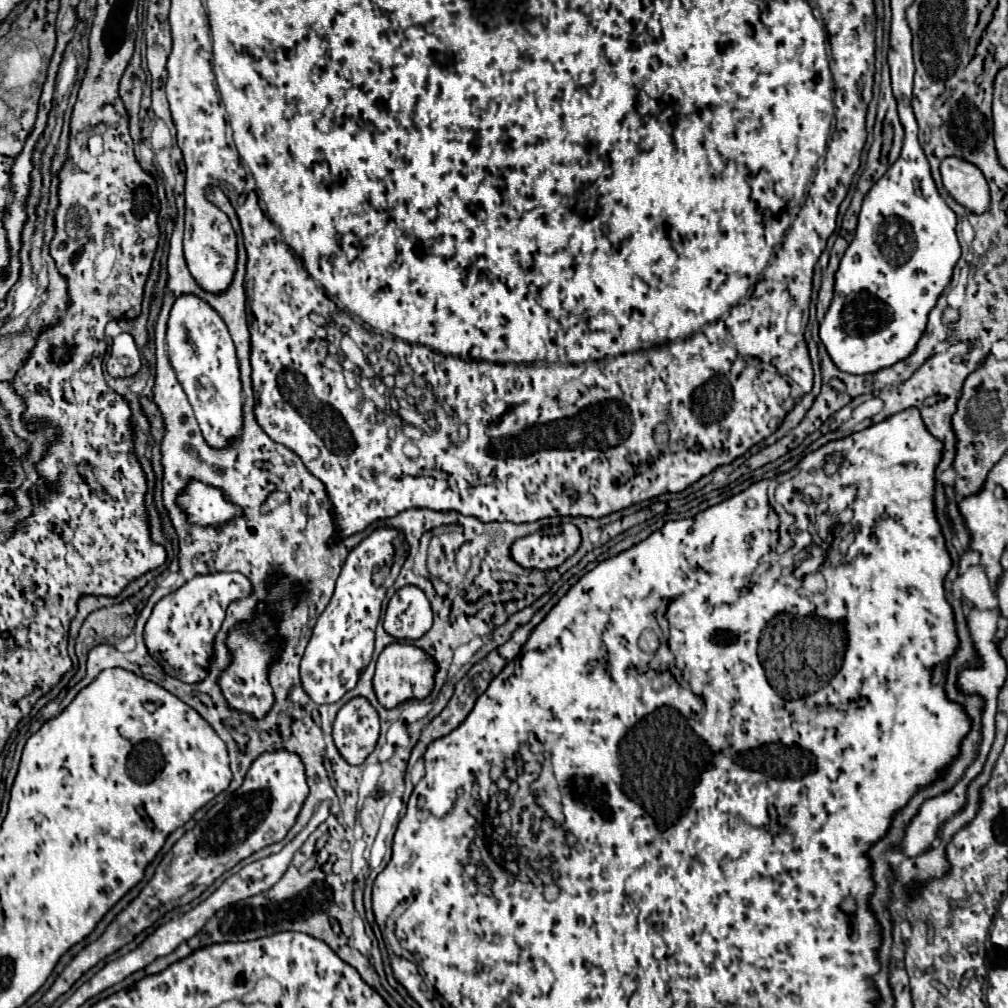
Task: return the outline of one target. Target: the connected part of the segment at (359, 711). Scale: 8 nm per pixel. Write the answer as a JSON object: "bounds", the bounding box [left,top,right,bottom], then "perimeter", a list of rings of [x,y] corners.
{"bounds":[332,696,380,766],"perimeter":[[[360,696],[348,700],[336,714],[332,736],[340,756],[348,764],[360,766],[368,754],[372,754],[380,738],[380,718],[376,708]]]}

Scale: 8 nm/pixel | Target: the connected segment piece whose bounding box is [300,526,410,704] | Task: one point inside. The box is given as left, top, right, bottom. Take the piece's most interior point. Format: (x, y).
(342, 643)

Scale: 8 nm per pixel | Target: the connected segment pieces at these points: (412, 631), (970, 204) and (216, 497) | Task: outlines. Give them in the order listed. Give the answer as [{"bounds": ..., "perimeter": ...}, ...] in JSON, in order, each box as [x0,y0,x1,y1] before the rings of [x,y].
[{"bounds":[383,586,433,638],"perimeter":[[[416,586],[400,588],[389,601],[383,627],[394,638],[422,638],[433,623],[433,613],[426,594]]]},{"bounds":[940,156,988,214],"perimeter":[[[952,156],[942,160],[940,172],[944,188],[960,206],[970,210],[972,214],[984,214],[984,210],[988,210],[988,182],[974,164]]]},{"bounds":[176,478,242,526],"perimeter":[[[190,478],[188,486],[178,494],[176,504],[186,514],[188,524],[196,526],[222,526],[242,514],[240,506],[224,498],[222,490],[194,478]]]}]

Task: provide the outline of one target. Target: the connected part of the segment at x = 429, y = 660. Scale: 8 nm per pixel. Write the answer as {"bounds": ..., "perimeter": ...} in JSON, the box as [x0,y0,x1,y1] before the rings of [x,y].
{"bounds":[374,642,438,708],"perimeter":[[[400,642],[386,646],[382,650],[380,658],[378,658],[378,664],[376,664],[374,692],[376,692],[376,696],[378,696],[378,700],[380,700],[380,704],[384,708],[396,708],[398,704],[406,702],[406,700],[424,700],[424,698],[428,698],[432,694],[432,690],[434,690],[434,676],[438,672],[436,660],[430,654],[426,654],[422,648],[418,648],[418,646],[398,646],[398,644]]]}

